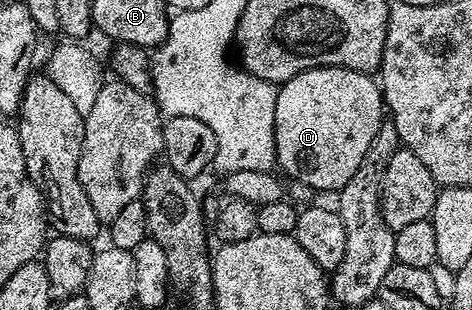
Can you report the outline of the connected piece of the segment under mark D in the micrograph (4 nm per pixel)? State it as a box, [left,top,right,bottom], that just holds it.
[275,67,383,191]

